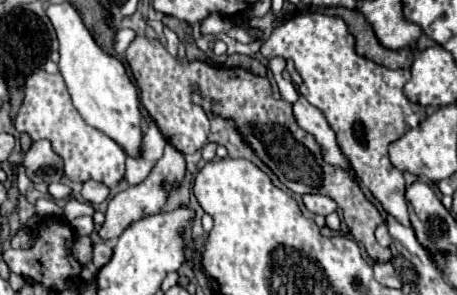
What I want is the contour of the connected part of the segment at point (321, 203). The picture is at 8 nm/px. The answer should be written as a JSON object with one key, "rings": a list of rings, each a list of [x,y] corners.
{"rings":[[[303,195],[303,203],[313,215],[327,217],[329,213],[337,211],[337,203],[331,197],[325,197],[325,195]]]}

